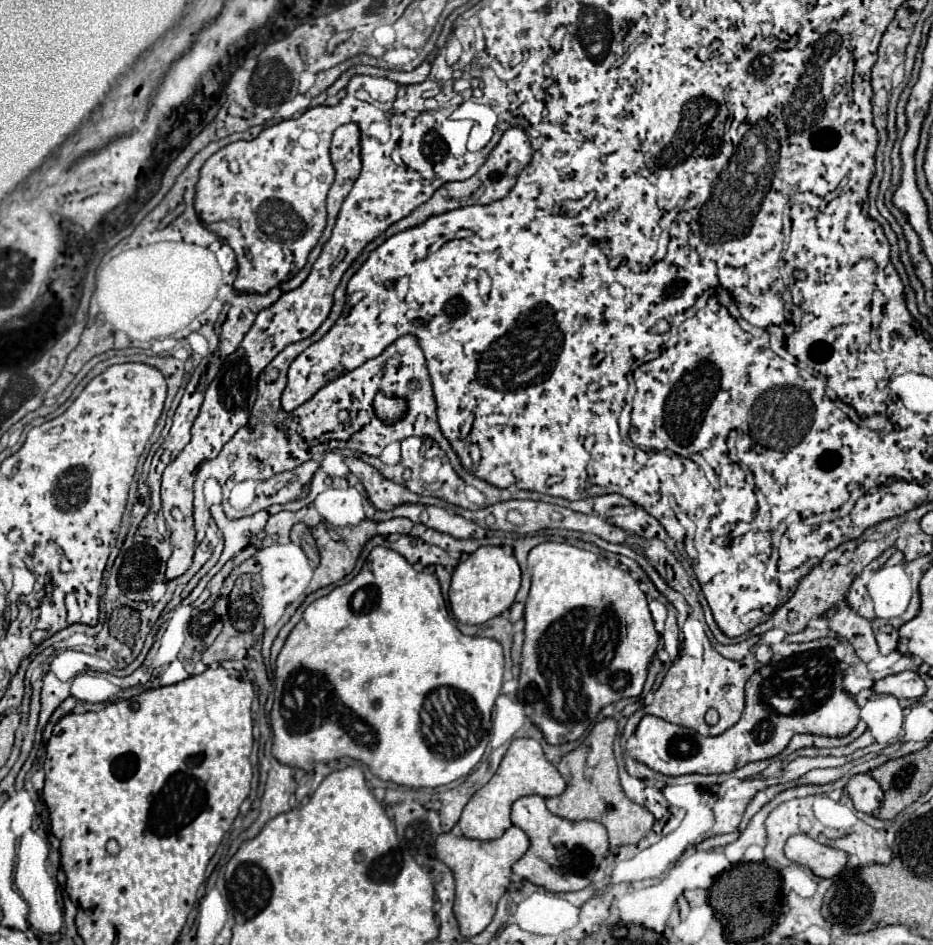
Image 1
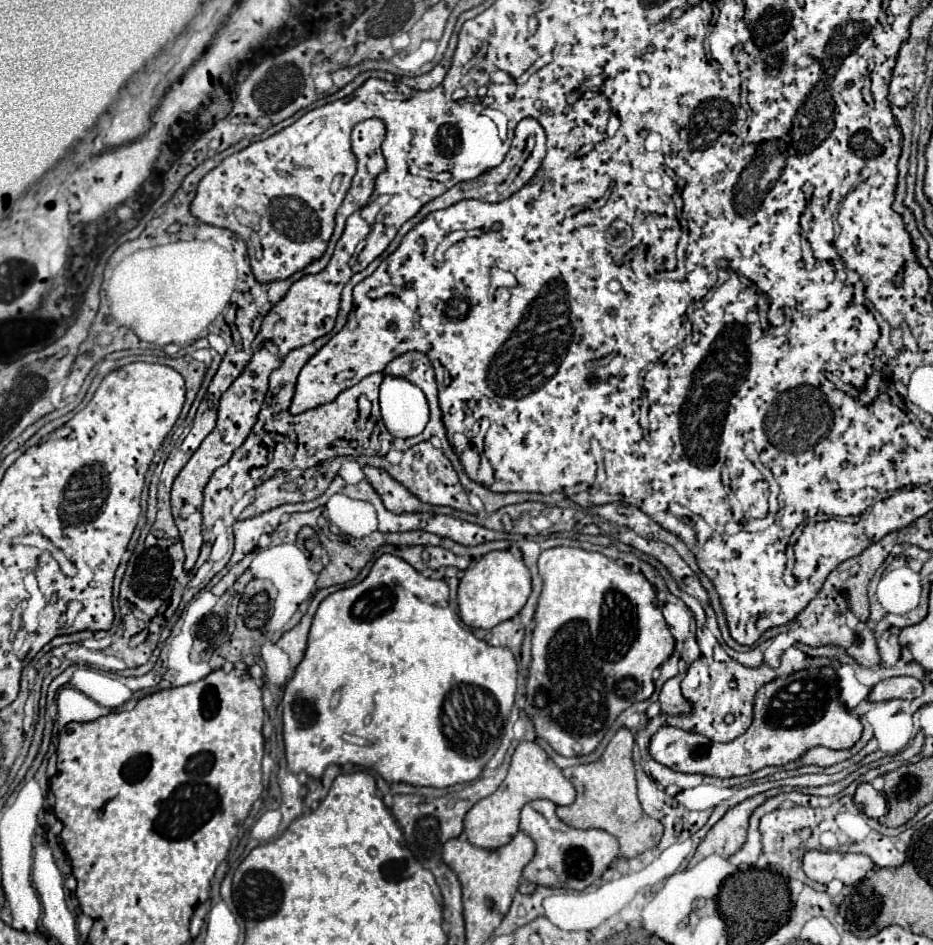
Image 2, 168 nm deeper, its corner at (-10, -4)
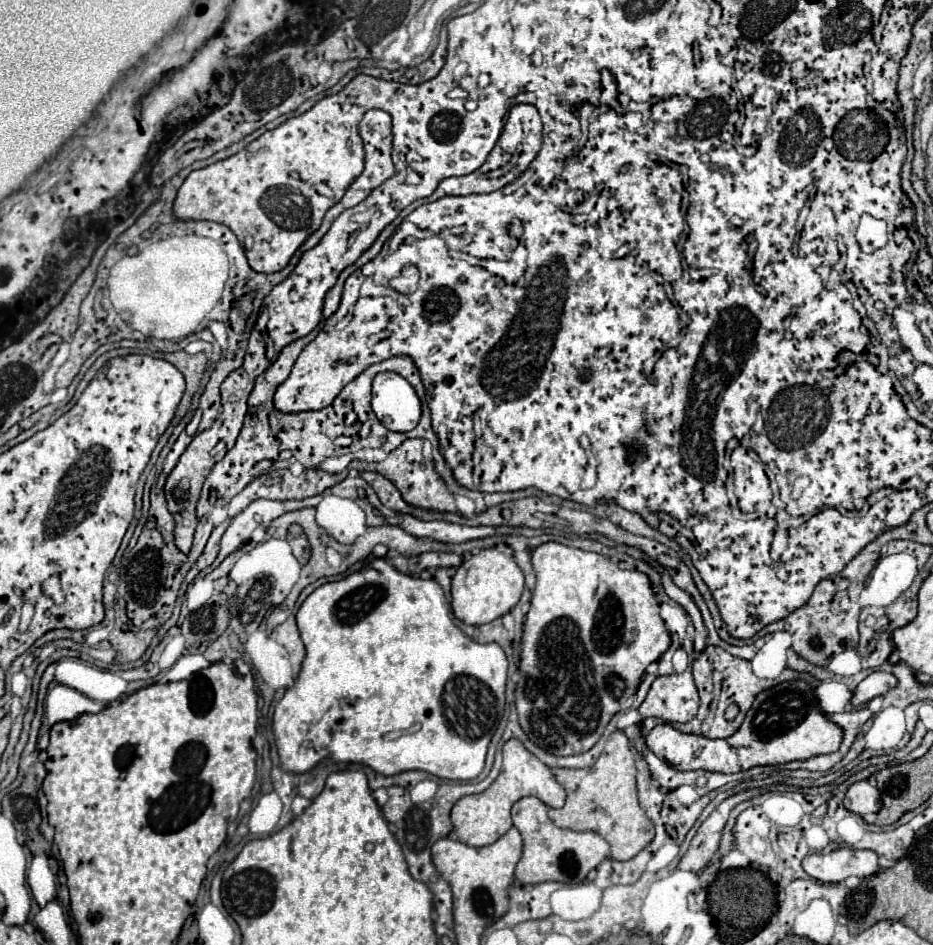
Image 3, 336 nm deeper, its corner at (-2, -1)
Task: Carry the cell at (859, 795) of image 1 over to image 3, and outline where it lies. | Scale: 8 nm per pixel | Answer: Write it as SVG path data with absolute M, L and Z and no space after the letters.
M868 780L854 782L846 792L844 806L860 816L870 814L870 812L878 812L880 810L880 792Z

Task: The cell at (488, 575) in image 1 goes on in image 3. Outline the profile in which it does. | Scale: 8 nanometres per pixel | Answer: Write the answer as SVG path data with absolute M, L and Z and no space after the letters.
M498 544L480 550L476 556L464 560L452 576L452 612L464 624L488 624L506 612L510 612L524 590L524 574L518 568L513 550L506 544Z

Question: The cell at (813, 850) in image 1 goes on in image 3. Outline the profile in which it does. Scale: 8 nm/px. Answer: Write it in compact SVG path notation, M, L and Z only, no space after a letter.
M838 848L828 854L808 854L802 860L802 868L808 876L820 882L842 882L848 876L866 878L880 872L878 856L872 850Z

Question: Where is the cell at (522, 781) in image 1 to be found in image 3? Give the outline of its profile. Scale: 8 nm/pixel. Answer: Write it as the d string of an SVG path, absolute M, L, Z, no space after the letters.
M516 738L508 740L502 748L502 754L504 754L502 772L492 782L492 786L480 794L460 798L452 808L450 818L454 824L454 834L460 842L468 846L488 846L494 844L498 838L502 838L512 826L510 808L514 806L514 802L518 802L524 796L536 796L550 808L564 806L566 800L564 786L556 780L554 772L544 762L540 762L532 752L524 748L520 740Z

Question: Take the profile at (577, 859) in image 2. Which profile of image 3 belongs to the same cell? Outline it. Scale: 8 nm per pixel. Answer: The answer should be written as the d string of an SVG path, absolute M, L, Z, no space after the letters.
M534 796L522 798L512 806L514 828L522 834L524 854L516 866L516 880L522 884L540 884L540 882L582 882L588 872L596 868L604 858L608 858L610 846L596 832L574 832L558 828L548 818L548 808Z

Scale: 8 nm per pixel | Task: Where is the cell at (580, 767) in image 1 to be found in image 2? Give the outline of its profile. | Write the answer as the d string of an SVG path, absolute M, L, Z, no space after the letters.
M620 729L608 743L604 755L590 765L576 765L564 769L564 777L576 787L576 801L568 807L558 807L558 817L574 829L604 829L614 835L620 843L620 853L626 859L632 859L652 847L662 839L662 823L648 817L642 811L642 805L636 795L636 775L632 761L634 737L628 729Z

